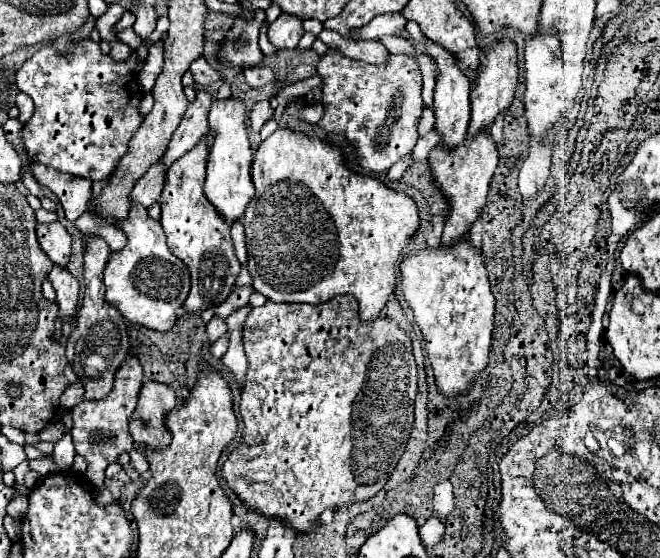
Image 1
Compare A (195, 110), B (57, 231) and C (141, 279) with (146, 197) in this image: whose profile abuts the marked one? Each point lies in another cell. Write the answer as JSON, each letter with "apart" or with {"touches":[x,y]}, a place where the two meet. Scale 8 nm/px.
{"A":{"touches":[162,166]},"B":"apart","C":{"touches":[141,205]}}

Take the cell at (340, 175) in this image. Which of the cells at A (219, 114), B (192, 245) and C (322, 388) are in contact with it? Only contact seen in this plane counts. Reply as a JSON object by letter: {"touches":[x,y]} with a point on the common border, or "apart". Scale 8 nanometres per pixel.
{"A":{"touches":[252,184]},"B":{"touches":[246,253]},"C":{"touches":[326,301]}}

